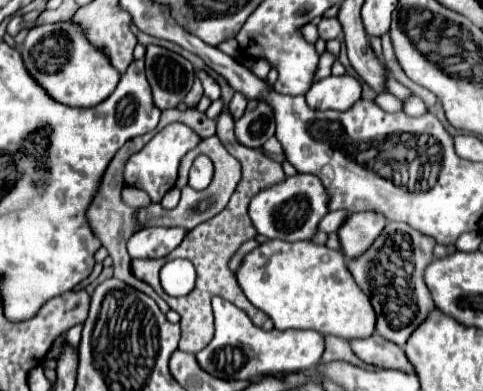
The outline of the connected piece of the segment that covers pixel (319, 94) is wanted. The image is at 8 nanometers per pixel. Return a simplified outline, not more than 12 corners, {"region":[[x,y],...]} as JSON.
{"region":[[352,76],[316,82],[306,102],[314,110],[348,110],[362,98]]}

